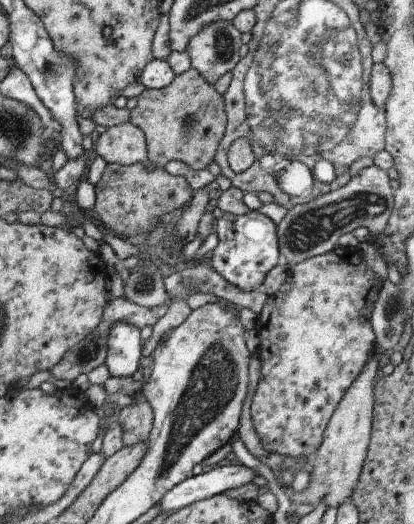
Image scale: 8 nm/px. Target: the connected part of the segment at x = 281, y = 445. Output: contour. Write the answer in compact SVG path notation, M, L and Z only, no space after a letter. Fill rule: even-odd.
M338 246L329 253L310 257L306 259L306 261L290 266L286 281L282 283L282 286L276 293L267 297L262 312L257 315L255 329L260 336L260 347L258 347L256 359L261 363L261 371L259 372L256 393L254 393L254 397L252 398L251 417L256 439L261 443L262 449L267 452L278 453L284 455L284 457L300 458L304 456L306 459L311 460L314 453L318 450L318 447L322 445L322 441L324 441L324 433L334 411L339 407L340 401L344 398L350 385L352 385L358 378L358 375L362 373L362 369L364 369L364 365L368 363L368 359L370 359L376 351L375 345L377 341L370 323L370 317L372 316L374 303L376 299L378 299L380 289L383 287L383 281L374 271L368 269L368 265L364 263L362 257L363 255L358 248L340 248Z

